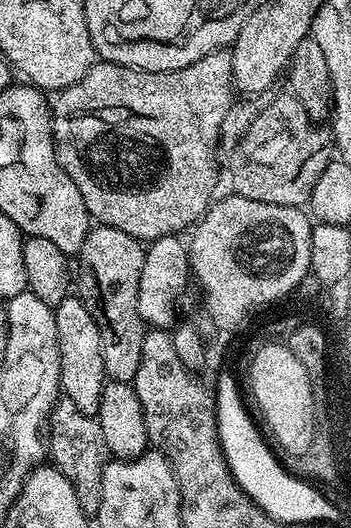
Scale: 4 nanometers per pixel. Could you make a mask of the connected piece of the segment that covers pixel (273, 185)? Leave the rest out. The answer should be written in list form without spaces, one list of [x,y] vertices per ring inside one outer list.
[[[284,94],[260,108],[246,135],[231,152],[232,190],[271,205],[301,207],[308,204],[319,173],[323,173],[331,161],[331,135],[324,126],[307,117],[307,109],[299,105],[294,95]]]

